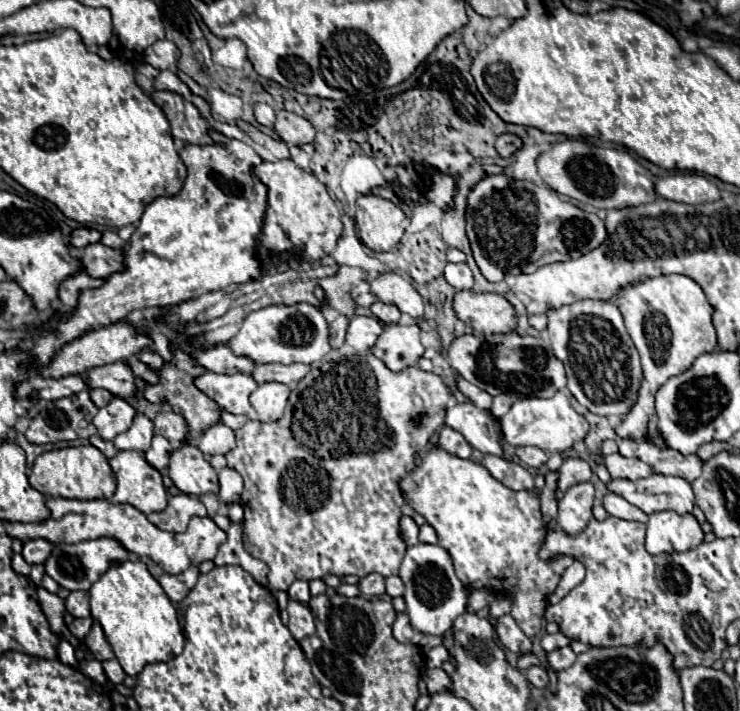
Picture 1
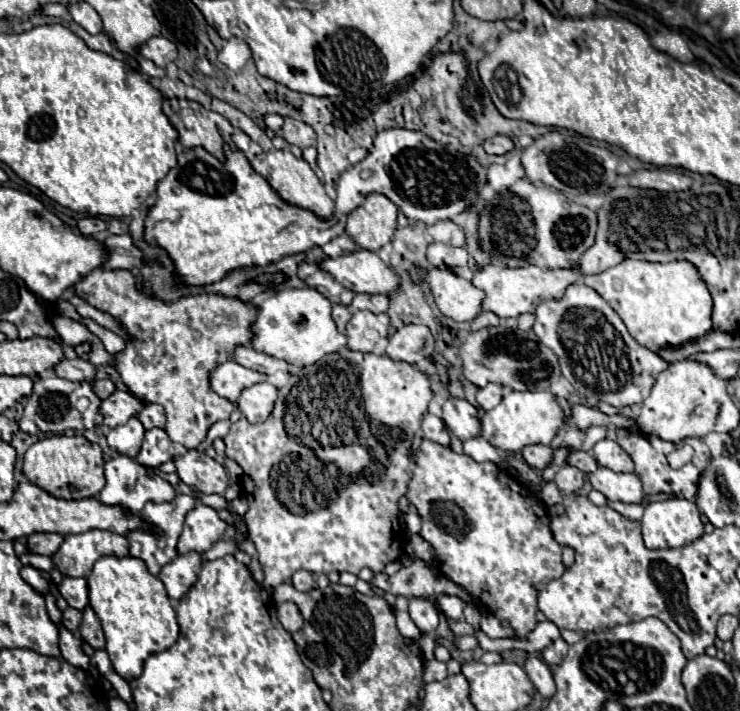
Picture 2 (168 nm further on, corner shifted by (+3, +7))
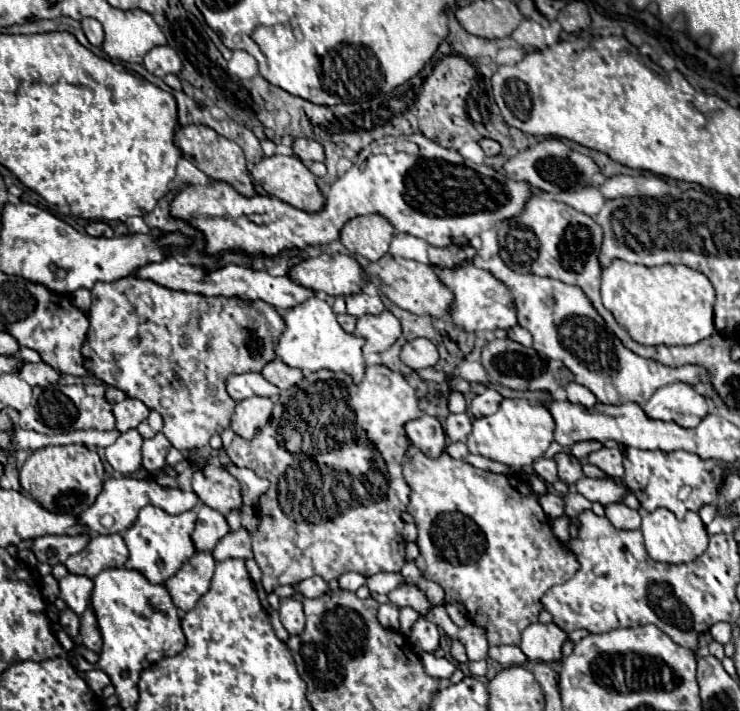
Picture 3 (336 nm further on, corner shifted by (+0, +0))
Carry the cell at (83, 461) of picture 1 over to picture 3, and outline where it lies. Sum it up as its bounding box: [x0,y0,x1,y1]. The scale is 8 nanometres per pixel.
[19,445,105,515]

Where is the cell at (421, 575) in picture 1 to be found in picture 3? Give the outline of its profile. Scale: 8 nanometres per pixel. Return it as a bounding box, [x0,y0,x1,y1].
[410,617,440,654]

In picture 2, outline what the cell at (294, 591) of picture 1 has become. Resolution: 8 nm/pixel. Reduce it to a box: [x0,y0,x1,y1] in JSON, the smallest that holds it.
[292,570,314,592]

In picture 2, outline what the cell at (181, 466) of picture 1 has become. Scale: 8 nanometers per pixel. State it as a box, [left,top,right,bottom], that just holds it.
[174,450,228,494]

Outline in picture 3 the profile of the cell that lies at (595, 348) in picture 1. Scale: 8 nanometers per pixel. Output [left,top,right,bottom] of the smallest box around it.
[473,255,709,405]

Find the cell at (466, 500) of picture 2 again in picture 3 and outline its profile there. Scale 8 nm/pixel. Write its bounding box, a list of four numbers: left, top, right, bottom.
[403,453,579,645]

